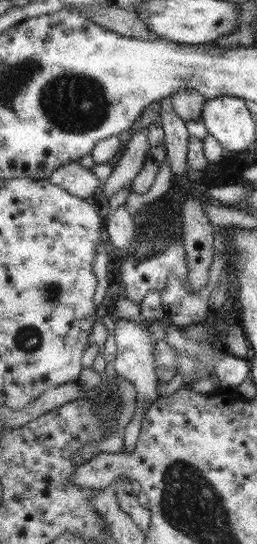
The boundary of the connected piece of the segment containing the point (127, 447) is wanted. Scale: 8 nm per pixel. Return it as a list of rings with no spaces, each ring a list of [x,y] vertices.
[[[120,318],[115,321],[115,339],[118,345],[118,350],[114,357],[114,366],[119,377],[126,379],[129,383],[132,383],[136,389],[136,404],[135,414],[132,421],[128,423],[125,428],[124,435],[124,452],[132,453],[137,446],[137,439],[142,429],[142,419],[149,409],[150,405],[154,403],[159,397],[158,384],[159,380],[154,370],[154,359],[152,357],[152,346],[156,343],[153,337],[153,327],[146,328],[138,324],[137,322]]]

